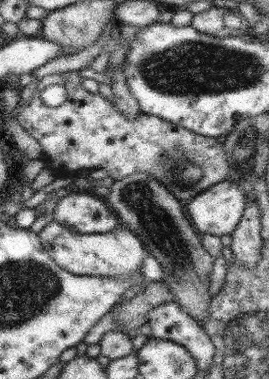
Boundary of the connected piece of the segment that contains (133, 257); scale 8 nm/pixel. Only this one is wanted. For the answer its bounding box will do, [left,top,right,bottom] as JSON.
[39,221,147,278]

